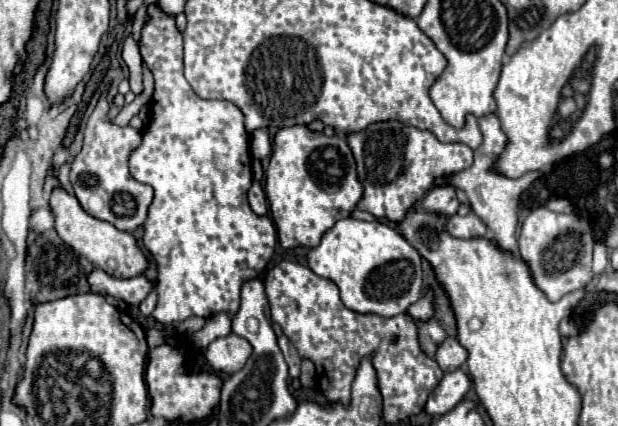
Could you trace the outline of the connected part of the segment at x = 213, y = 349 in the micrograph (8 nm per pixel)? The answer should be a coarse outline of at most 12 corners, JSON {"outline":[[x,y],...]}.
{"outline":[[228,334],[206,348],[214,372],[242,370],[252,346]]}

